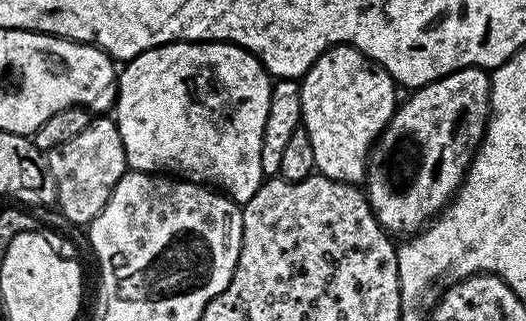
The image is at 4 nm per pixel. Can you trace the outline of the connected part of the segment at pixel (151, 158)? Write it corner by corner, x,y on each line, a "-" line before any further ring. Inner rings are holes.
178,41
165,43
161,47
153,47
141,55
128,60
120,68
117,80
117,101
115,104
115,122
119,129
119,137
123,137
123,149
128,170
147,171
150,173
168,173
170,176
191,183
208,185
234,199
238,205
243,205
255,197
262,185
261,150
263,149
263,129
267,125
267,109
271,105
271,89
273,83
265,66
259,62
250,51
238,47
236,43
220,41

